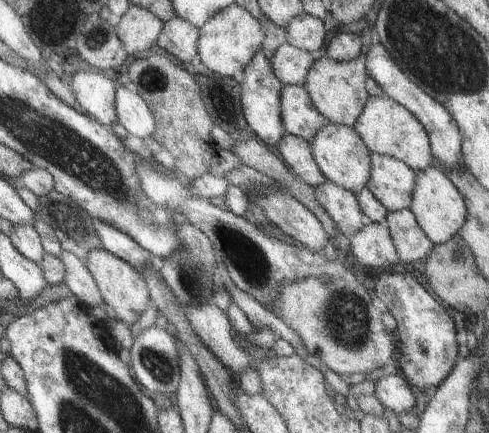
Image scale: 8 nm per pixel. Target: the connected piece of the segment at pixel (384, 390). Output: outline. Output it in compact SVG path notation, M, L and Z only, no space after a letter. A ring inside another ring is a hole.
M387 375L380 377L375 382L375 397L388 408L398 413L410 413L416 405L414 393L410 389L410 383L402 375Z

